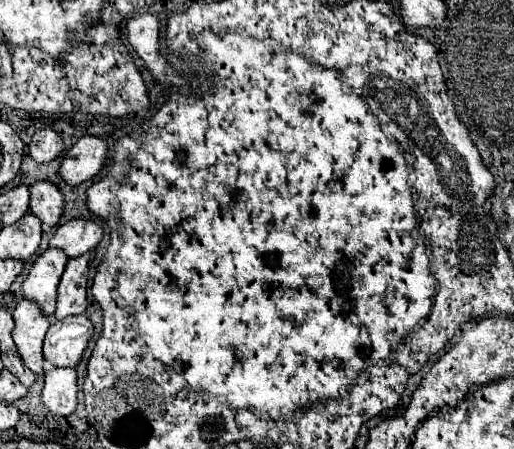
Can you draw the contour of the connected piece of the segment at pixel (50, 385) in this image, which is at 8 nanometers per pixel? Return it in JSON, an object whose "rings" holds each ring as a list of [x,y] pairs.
{"rings":[[[55,367],[55,369],[47,371],[41,401],[55,415],[73,413],[77,407],[77,373],[75,373],[75,369]]]}

